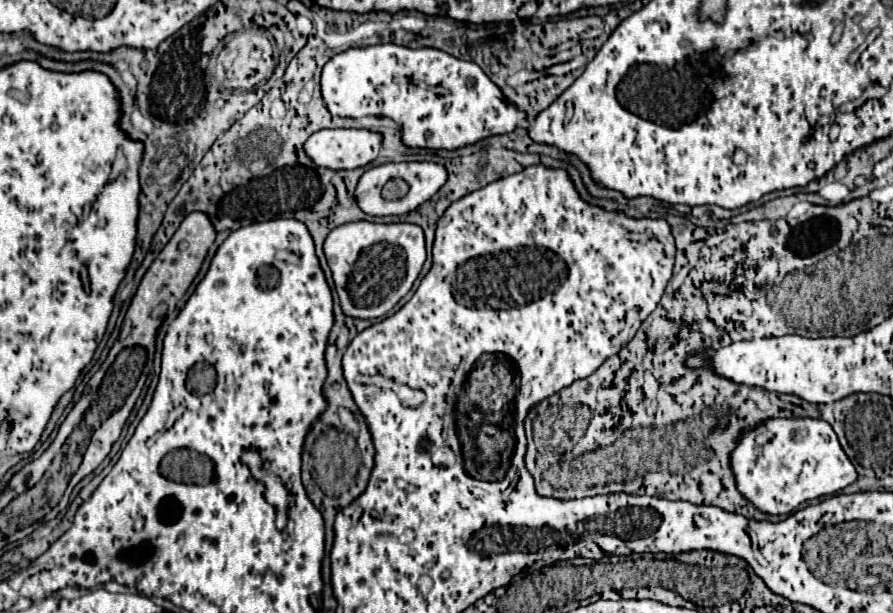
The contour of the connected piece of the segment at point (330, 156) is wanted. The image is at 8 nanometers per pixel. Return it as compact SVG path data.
M321 129L305 141L307 155L329 169L357 169L379 157L383 135L369 129Z

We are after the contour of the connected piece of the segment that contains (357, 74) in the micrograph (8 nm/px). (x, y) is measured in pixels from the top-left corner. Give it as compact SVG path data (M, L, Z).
M387 43L363 49L347 49L327 61L321 75L321 93L327 109L339 117L363 117L379 115L395 119L403 127L403 143L407 147L429 149L459 149L463 145L477 143L491 135L511 133L527 115L513 103L509 103L501 89L483 73L473 61L461 61L441 49L421 47L409 49L403 45Z

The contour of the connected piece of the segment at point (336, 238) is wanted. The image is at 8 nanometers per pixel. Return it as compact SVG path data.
M353 221L335 227L323 245L347 317L385 317L413 287L425 263L425 235L415 223Z

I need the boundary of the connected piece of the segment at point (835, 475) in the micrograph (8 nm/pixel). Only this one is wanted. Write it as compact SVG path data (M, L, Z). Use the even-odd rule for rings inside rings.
M769 419L767 423L745 433L739 447L731 455L731 465L733 465L733 473L735 473L739 491L757 509L761 509L763 513L769 513L769 515L789 515L803 501L817 499L821 495L833 495L857 479L857 471L855 471L853 463L849 461L849 457L843 453L835 431L831 429L829 423L825 423L821 419ZM801 431L805 431L805 437L799 437ZM735 455L743 455L747 459L755 457L755 461L751 461L749 465L747 463L733 465Z

